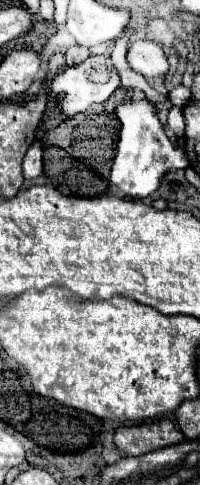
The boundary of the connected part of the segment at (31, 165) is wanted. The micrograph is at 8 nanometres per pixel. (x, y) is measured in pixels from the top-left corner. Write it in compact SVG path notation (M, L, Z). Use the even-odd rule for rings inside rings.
M35 142L35 144L27 150L27 154L25 154L25 158L23 158L23 176L25 176L27 180L37 178L37 176L43 174L43 160L41 160L41 156L43 156L43 150L41 150L41 146Z

